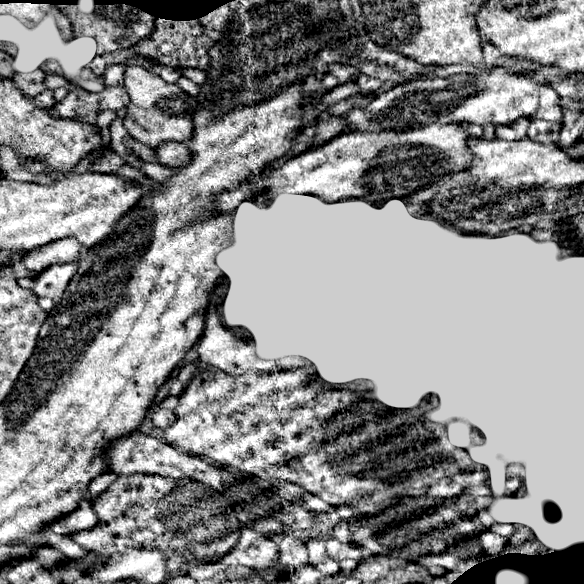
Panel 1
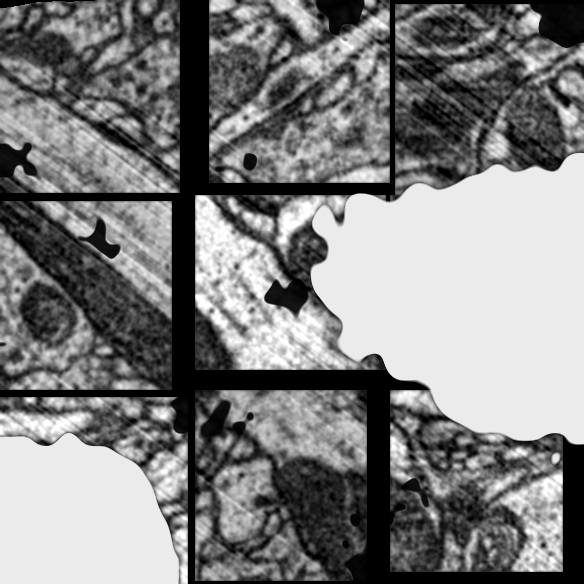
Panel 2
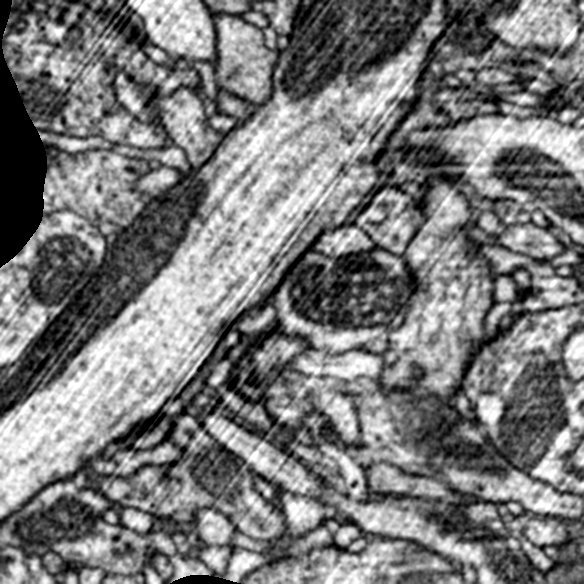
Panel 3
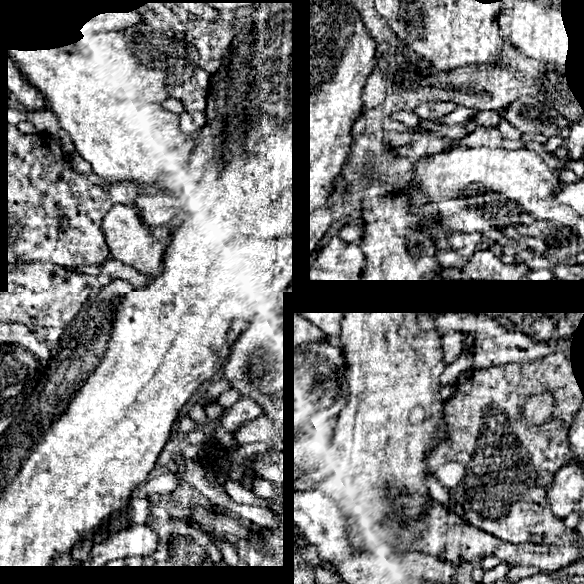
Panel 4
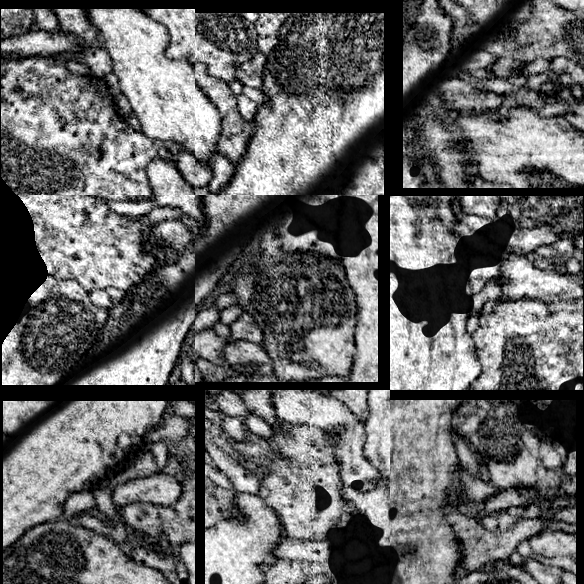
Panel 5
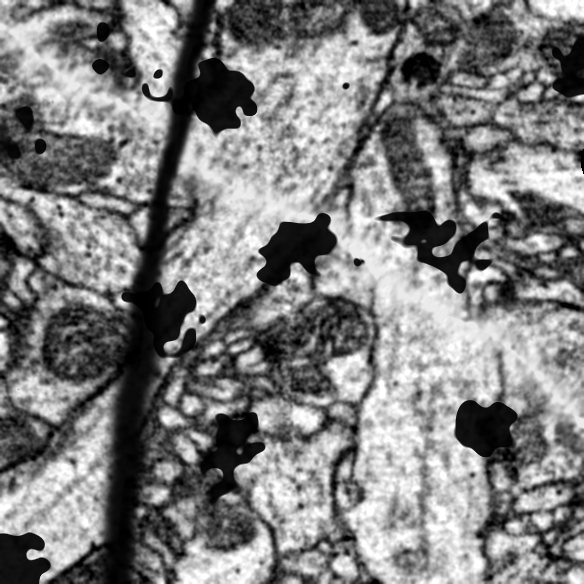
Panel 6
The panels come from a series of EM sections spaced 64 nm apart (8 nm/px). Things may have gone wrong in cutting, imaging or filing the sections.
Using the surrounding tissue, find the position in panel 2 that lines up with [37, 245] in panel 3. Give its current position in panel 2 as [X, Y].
[27, 336]

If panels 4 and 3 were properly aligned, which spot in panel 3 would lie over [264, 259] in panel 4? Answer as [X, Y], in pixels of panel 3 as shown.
[328, 187]

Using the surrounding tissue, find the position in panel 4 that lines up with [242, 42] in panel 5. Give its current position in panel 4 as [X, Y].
[185, 66]

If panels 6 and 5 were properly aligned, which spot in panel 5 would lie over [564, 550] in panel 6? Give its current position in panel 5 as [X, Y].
[543, 547]

